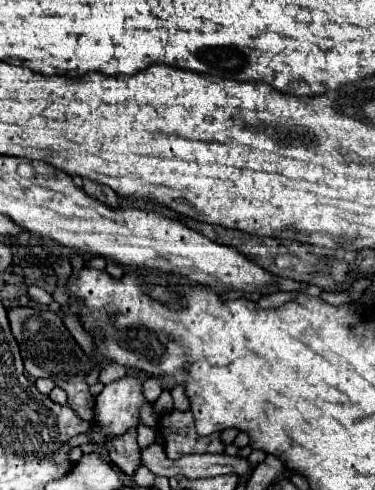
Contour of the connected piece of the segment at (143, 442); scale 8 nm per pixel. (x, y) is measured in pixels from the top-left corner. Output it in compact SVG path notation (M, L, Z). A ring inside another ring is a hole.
M138 424L138 444L140 444L140 448L150 446L152 442L156 442L156 428L150 428L146 424Z

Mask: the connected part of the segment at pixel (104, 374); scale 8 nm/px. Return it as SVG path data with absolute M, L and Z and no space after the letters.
M110 362L99 375L99 382L106 385L126 375L126 368L115 362Z

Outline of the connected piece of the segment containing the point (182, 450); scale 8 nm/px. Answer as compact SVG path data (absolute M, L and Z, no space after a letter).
M170 410L160 414L158 432L164 438L168 458L180 458L184 454L222 454L226 448L220 440L222 432L206 436L208 442L202 442L202 436L196 432L192 410Z

